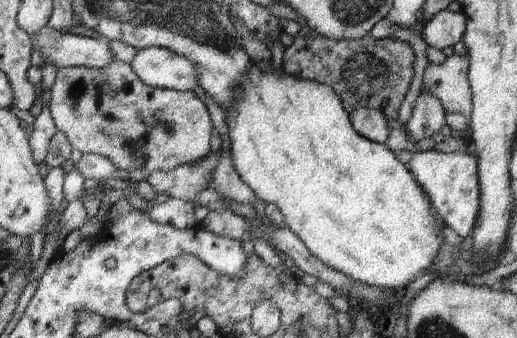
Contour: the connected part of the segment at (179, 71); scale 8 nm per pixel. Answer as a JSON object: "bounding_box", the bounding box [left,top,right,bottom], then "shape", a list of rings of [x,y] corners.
{"bounding_box":[130,47,199,92],"shape":[[[163,47],[138,50],[130,65],[149,86],[192,92],[195,85],[199,85],[195,66],[180,54]]]}

